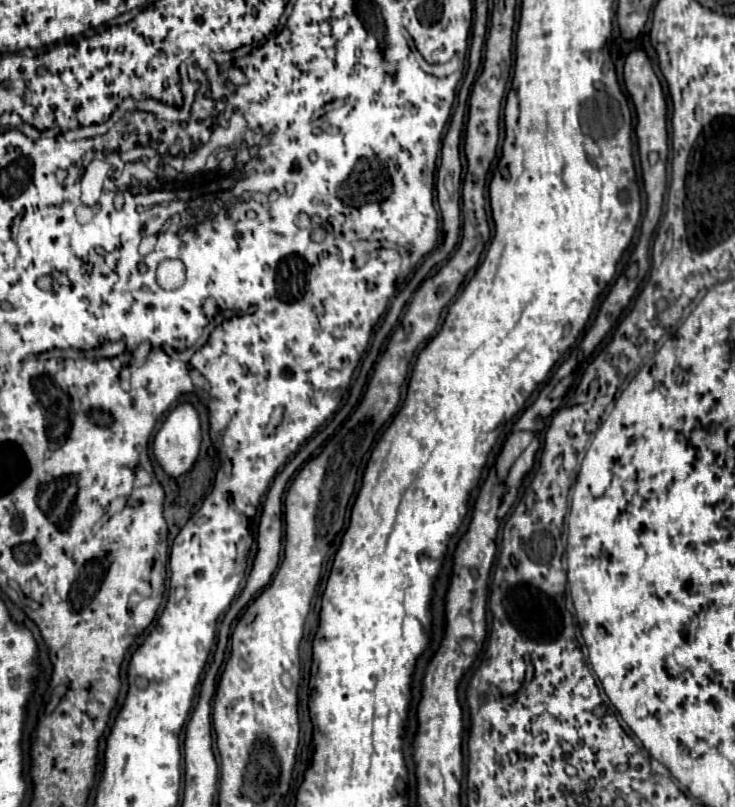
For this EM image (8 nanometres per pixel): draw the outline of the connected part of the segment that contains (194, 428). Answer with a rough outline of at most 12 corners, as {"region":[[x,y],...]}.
{"region":[[192,403],[176,405],[154,439],[154,455],[174,477],[202,443]]}

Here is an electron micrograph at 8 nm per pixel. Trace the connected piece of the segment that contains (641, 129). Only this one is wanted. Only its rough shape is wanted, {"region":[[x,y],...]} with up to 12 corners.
{"region":[[644,49],[628,53],[624,83],[638,139],[668,139],[666,99]]}

